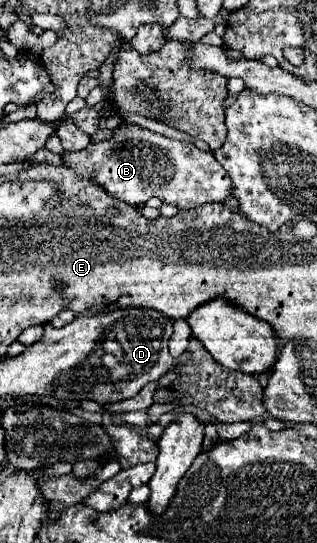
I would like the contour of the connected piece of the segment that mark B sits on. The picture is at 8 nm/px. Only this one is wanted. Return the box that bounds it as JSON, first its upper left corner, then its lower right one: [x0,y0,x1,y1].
[63,126,233,210]

